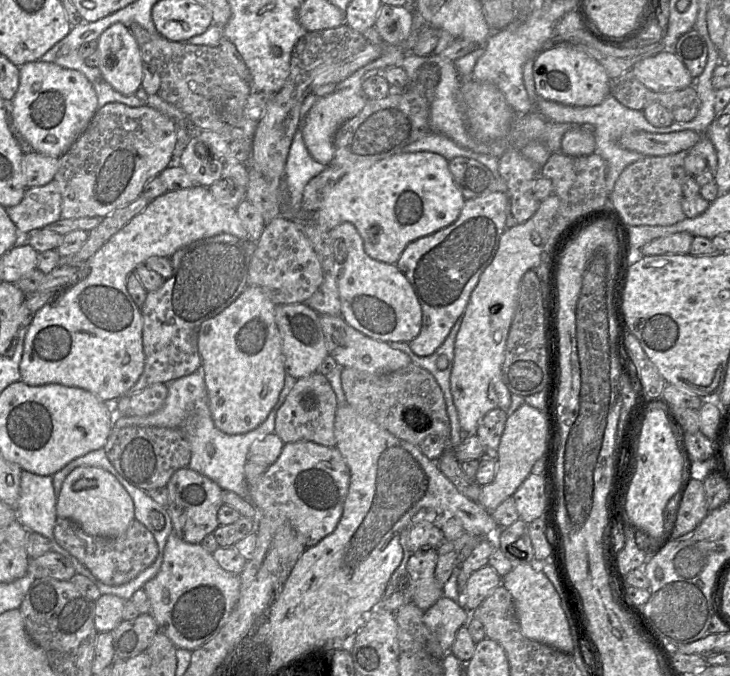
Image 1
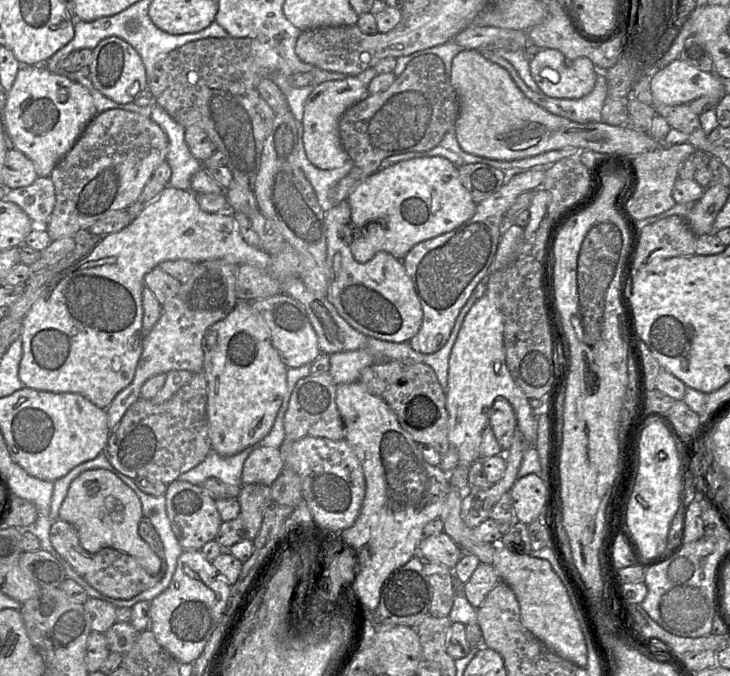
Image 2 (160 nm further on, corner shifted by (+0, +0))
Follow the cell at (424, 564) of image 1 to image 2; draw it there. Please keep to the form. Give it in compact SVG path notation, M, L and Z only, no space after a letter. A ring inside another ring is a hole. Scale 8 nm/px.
M426 563L423 571L430 584L429 615L434 618L448 617L456 597L453 569L441 563Z

